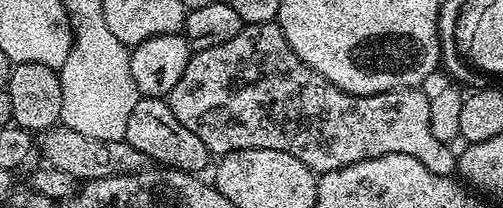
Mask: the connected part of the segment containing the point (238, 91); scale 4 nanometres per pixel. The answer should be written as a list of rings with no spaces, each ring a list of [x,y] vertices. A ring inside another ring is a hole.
[[[269,22],[245,24],[230,42],[192,52],[182,78],[174,82],[174,90],[168,92],[166,99],[170,110],[174,110],[174,118],[191,130],[216,158],[238,150],[282,150],[294,154],[298,162],[306,162],[308,168],[319,174],[386,154],[410,154],[430,174],[452,176],[458,168],[458,156],[445,141],[434,138],[430,130],[430,96],[424,91],[423,87],[399,88],[373,96],[351,96],[306,66],[294,54],[290,42],[286,42],[279,23]]]

